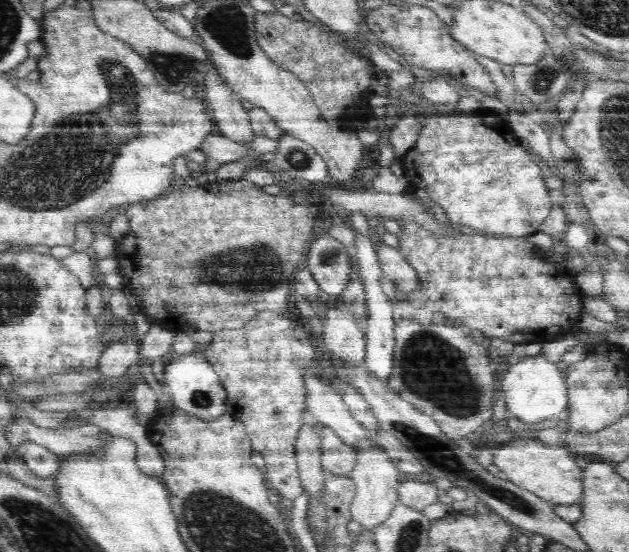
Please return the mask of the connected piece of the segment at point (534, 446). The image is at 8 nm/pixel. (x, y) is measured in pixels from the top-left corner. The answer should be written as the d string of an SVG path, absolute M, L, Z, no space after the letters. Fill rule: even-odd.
M511 441L511 443L503 443L498 448L493 448L493 464L501 471L507 473L509 481L515 485L521 486L527 491L537 495L537 497L550 502L552 505L574 505L582 500L582 468L577 466L575 457L571 455L573 451L565 450L561 445L555 447L547 447L541 441Z

